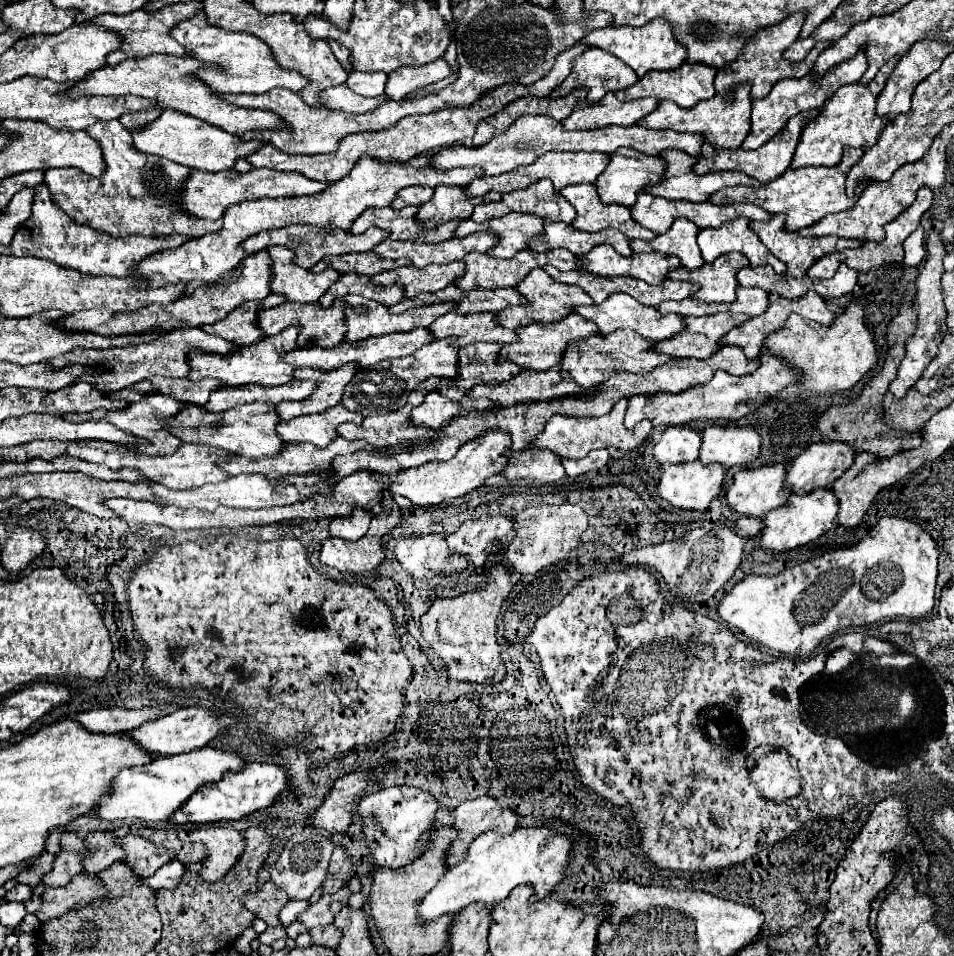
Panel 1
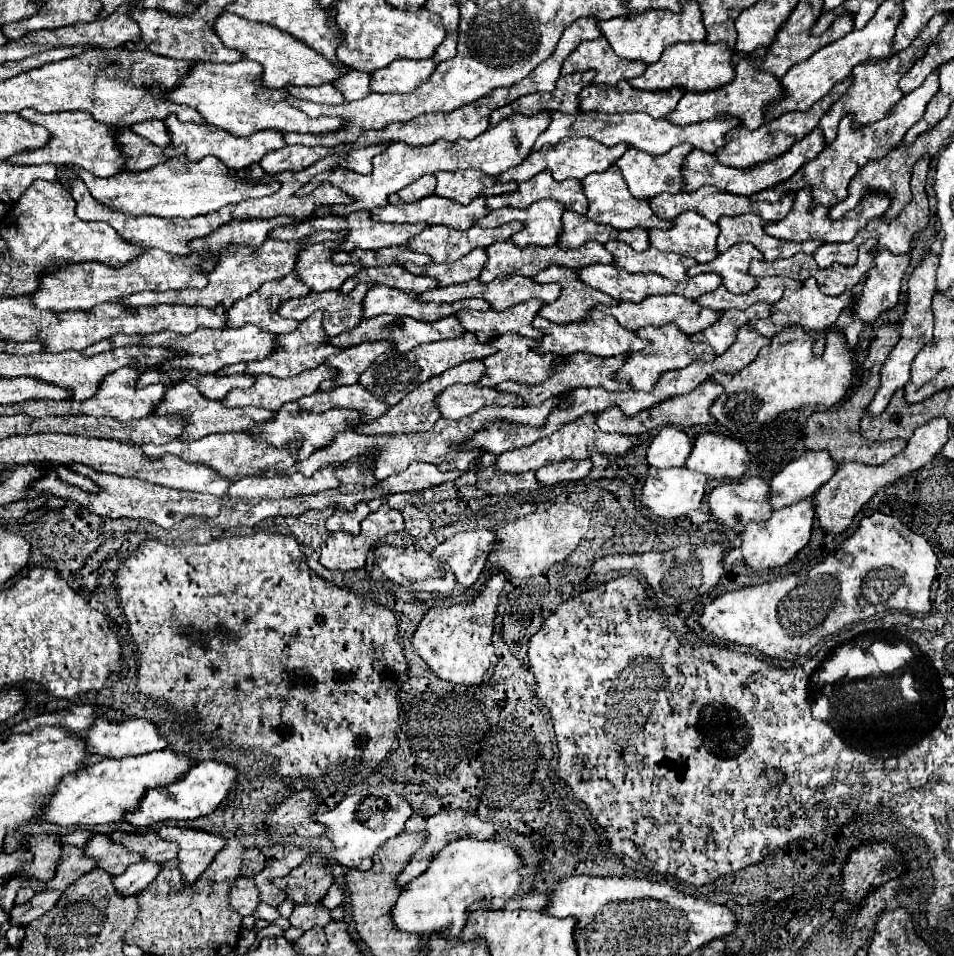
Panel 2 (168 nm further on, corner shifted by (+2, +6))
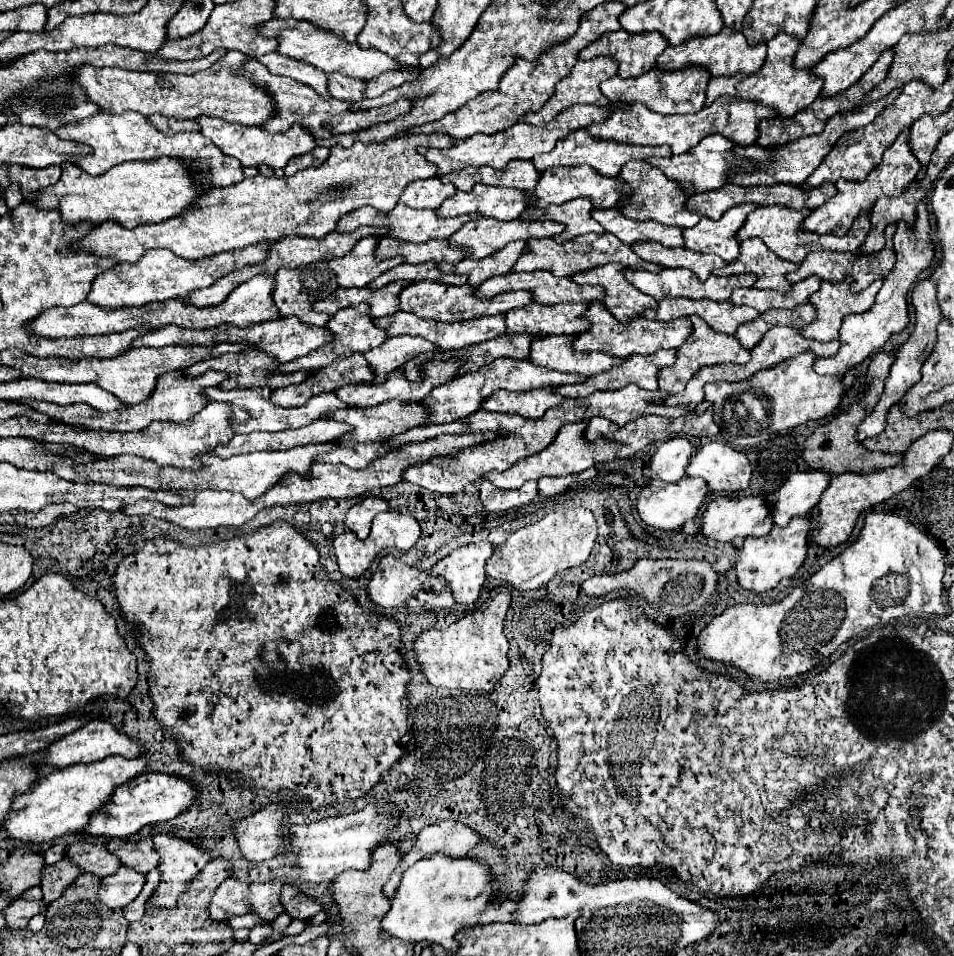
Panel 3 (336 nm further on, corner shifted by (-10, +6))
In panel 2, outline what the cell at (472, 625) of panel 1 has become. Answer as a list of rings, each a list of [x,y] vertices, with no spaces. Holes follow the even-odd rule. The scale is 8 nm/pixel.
[[[503,572],[493,574],[487,580],[483,592],[471,604],[459,602],[449,608],[433,606],[423,616],[413,636],[413,648],[439,678],[467,686],[481,684],[487,670],[497,664],[497,656],[491,644],[491,634],[493,634],[493,618],[503,584],[505,584],[505,574]]]

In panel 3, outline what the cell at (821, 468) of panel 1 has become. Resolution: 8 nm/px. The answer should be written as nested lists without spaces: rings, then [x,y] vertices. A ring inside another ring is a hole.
[[[821,470],[791,474],[777,492],[765,498],[773,524],[787,526],[791,518],[809,514],[817,506],[821,492],[829,486],[829,480],[831,476],[825,476]]]

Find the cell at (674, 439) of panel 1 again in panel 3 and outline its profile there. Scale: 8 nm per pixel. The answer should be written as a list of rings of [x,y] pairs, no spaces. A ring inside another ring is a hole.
[[[671,438],[659,446],[651,458],[651,472],[663,482],[677,482],[685,476],[685,468],[691,460],[693,446],[685,438]]]

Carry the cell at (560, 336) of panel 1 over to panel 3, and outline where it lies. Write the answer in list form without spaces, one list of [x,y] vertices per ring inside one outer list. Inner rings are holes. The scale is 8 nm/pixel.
[[[601,302],[591,304],[589,322],[593,322],[591,330],[577,336],[577,350],[591,350],[591,352],[599,350],[607,354],[617,354],[621,358],[627,358],[631,354],[655,354],[661,348],[679,348],[693,332],[693,324],[689,322],[689,318],[677,318],[669,324],[637,318],[629,324],[621,324],[617,318],[613,318],[613,314]]]

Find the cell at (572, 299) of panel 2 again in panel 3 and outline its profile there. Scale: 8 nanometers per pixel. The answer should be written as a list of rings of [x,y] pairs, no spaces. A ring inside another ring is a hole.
[[[605,264],[587,270],[585,274],[575,274],[571,280],[577,284],[603,286],[605,298],[601,302],[607,306],[609,312],[613,312],[613,316],[617,316],[619,322],[627,324],[639,318],[647,308],[657,310],[657,300],[649,294],[643,294],[631,282],[627,282],[625,270],[627,266],[621,264]]]

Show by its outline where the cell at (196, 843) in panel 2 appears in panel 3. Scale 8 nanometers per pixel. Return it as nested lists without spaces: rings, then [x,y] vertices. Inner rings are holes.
[[[153,834],[153,846],[161,856],[157,866],[161,872],[161,882],[149,902],[155,908],[171,908],[175,906],[179,894],[185,892],[187,882],[195,878],[211,856],[199,846],[189,846],[169,834]]]

